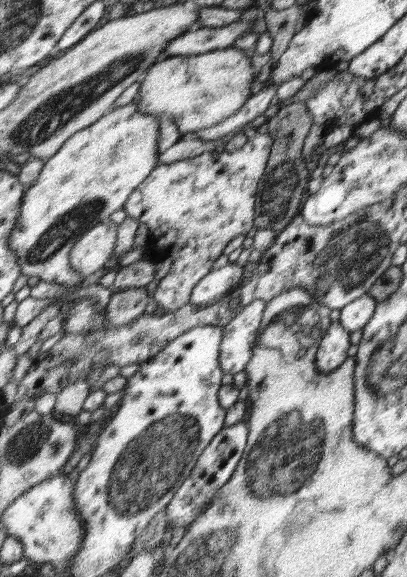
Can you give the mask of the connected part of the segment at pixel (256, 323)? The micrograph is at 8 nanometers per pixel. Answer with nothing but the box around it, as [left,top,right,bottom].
[221,301,265,374]

